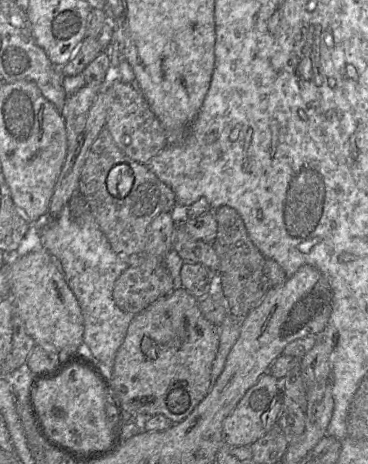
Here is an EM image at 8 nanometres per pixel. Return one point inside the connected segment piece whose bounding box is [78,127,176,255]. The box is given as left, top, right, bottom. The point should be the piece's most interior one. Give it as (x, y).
(124, 221)

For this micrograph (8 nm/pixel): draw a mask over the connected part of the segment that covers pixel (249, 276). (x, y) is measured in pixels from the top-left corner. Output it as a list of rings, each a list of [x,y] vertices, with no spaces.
[[[221,206],[213,209],[213,213],[217,221],[217,234],[212,246],[219,259],[218,275],[221,279],[227,312],[245,318],[260,304],[270,288],[264,269],[266,258],[249,238],[245,224],[235,209]]]

